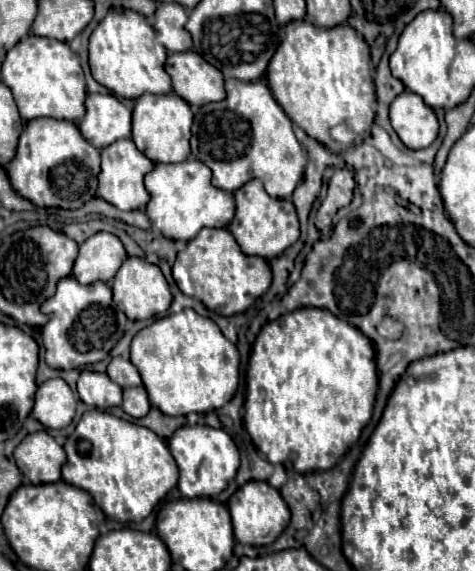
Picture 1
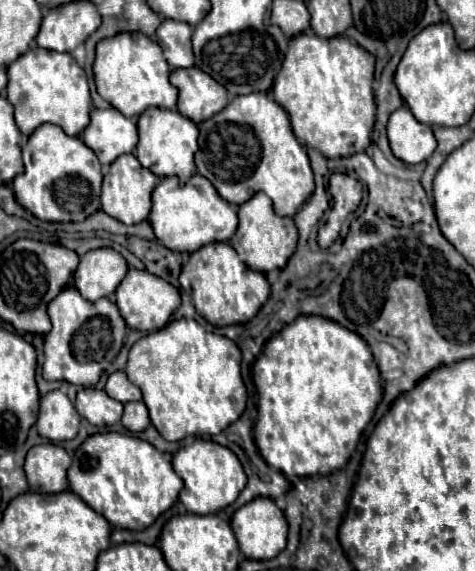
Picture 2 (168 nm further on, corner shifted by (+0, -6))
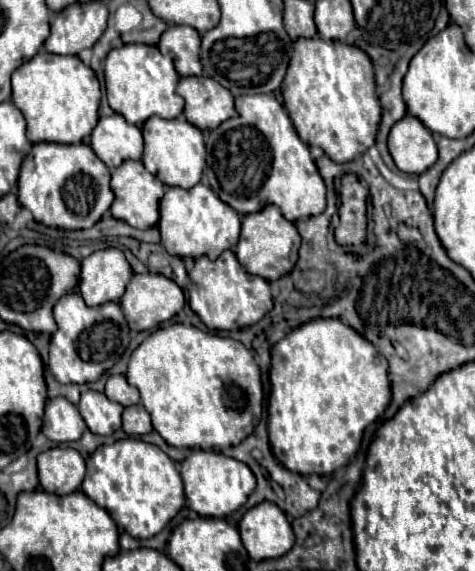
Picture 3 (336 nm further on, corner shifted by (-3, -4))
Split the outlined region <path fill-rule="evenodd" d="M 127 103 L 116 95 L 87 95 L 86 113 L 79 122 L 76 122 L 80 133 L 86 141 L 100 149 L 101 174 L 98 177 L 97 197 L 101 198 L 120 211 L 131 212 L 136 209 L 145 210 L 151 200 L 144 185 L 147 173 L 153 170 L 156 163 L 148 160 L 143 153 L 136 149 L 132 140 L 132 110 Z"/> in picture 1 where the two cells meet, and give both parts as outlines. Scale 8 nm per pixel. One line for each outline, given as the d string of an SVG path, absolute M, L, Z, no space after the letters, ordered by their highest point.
M87 95L86 113L76 122L86 141L103 149L115 141L132 138L132 110L116 95Z
M132 138L115 141L114 144L100 150L101 174L98 177L97 197L101 198L120 211L131 212L136 209L145 210L151 200L144 185L147 173L153 170L156 163L148 160L143 153L136 149Z

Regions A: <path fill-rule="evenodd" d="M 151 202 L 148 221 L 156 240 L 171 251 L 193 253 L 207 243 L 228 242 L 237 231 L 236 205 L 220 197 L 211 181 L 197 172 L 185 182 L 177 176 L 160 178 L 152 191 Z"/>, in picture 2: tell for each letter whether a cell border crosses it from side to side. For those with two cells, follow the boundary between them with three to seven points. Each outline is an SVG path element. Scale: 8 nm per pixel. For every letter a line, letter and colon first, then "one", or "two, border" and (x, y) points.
A: one

